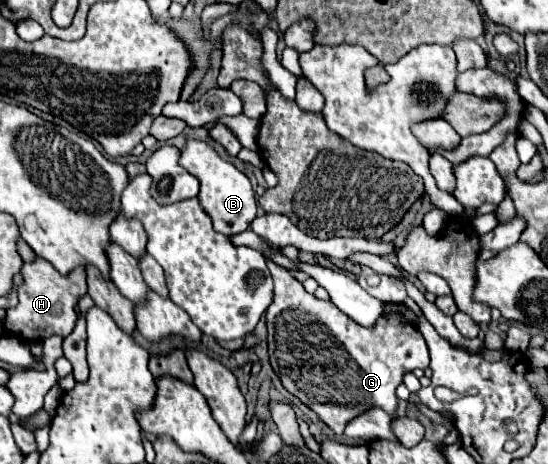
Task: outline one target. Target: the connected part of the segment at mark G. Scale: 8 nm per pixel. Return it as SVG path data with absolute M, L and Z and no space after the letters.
M269 263L271 277L275 281L275 297L267 311L267 329L269 329L269 357L273 371L279 375L283 387L301 399L309 409L313 409L319 419L333 429L335 435L341 435L345 425L367 411L369 407L381 407L385 413L395 415L397 395L395 389L401 385L403 375L413 369L429 367L429 351L423 335L417 331L415 323L405 323L399 315L383 313L373 327L359 327L343 311L339 311L331 301L321 301L315 295L307 293L303 285L291 277L283 267Z

